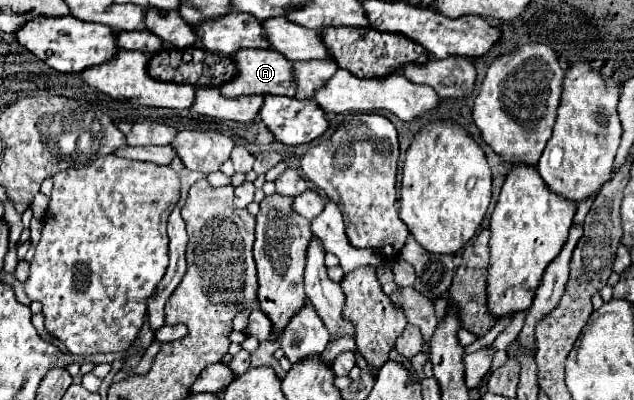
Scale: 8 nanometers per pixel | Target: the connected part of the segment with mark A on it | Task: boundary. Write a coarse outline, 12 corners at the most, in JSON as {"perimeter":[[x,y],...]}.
{"perimeter":[[275,50],[235,56],[239,80],[219,88],[227,98],[295,96],[291,60]]}

